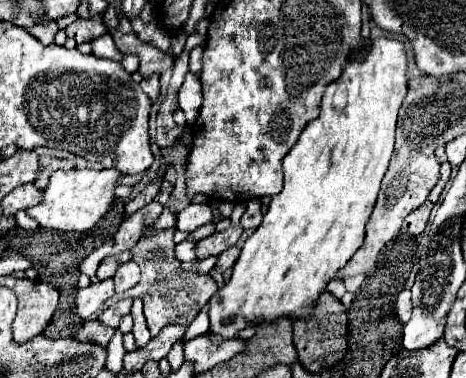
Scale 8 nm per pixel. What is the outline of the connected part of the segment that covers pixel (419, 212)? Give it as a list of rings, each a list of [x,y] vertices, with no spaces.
[[[438,148],[438,150],[436,150],[436,156],[438,156],[438,160],[442,160],[442,168],[440,168],[442,176],[440,176],[438,184],[434,186],[434,190],[430,192],[430,196],[426,198],[426,202],[424,202],[420,208],[412,210],[412,214],[410,214],[410,216],[404,220],[404,224],[402,224],[402,230],[400,230],[402,234],[418,236],[418,234],[422,234],[422,232],[424,232],[424,228],[426,228],[426,222],[428,222],[428,216],[430,216],[430,210],[432,210],[432,206],[436,204],[436,200],[438,200],[440,192],[444,190],[444,186],[446,186],[446,182],[448,182],[448,178],[450,178],[450,162],[446,160],[444,148]]]

